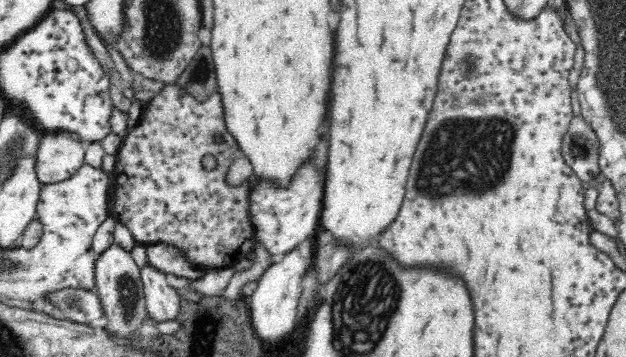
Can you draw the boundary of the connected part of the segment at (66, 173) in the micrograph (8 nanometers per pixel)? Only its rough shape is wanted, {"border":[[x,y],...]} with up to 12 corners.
{"border":[[70,132],[44,133],[36,173],[43,184],[69,180],[84,165]]}

